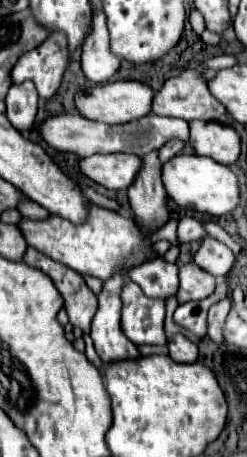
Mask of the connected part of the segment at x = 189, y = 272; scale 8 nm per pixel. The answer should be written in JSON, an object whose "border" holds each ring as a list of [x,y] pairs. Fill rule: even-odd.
{"border":[[[194,262],[184,264],[180,268],[180,288],[178,288],[178,302],[190,302],[190,300],[204,300],[208,298],[216,288],[216,278],[198,268]]]}

